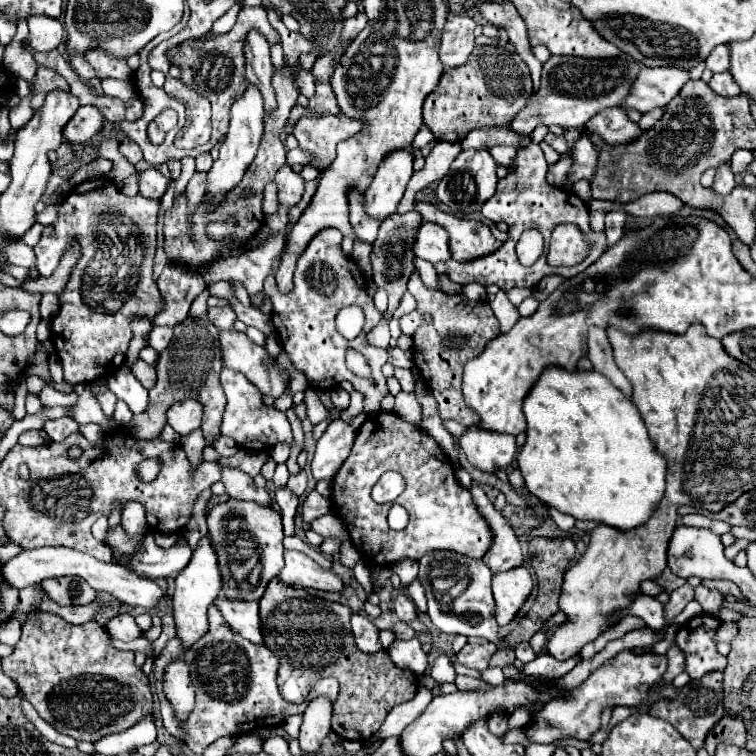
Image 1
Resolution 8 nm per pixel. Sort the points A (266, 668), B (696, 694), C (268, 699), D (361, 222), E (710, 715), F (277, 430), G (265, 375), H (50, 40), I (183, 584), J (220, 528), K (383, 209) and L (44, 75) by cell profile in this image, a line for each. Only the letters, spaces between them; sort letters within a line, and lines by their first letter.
A C
B E
D
F
G
H
I
J
K
L

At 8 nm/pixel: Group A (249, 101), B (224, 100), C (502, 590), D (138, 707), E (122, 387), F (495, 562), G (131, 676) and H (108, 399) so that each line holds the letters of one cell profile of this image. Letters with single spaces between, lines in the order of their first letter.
A
B
C
D G
E
F
H

